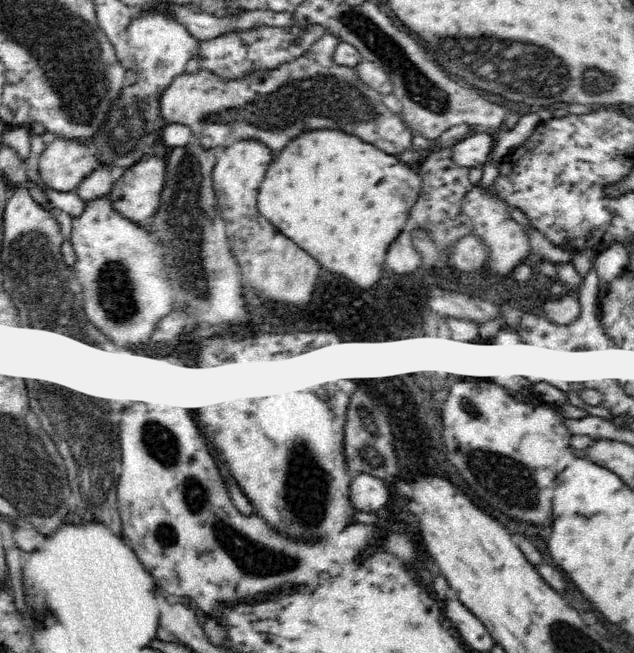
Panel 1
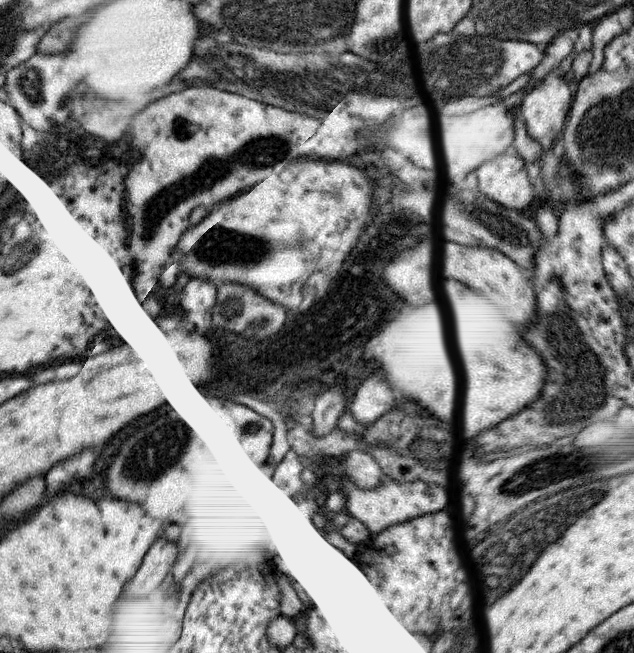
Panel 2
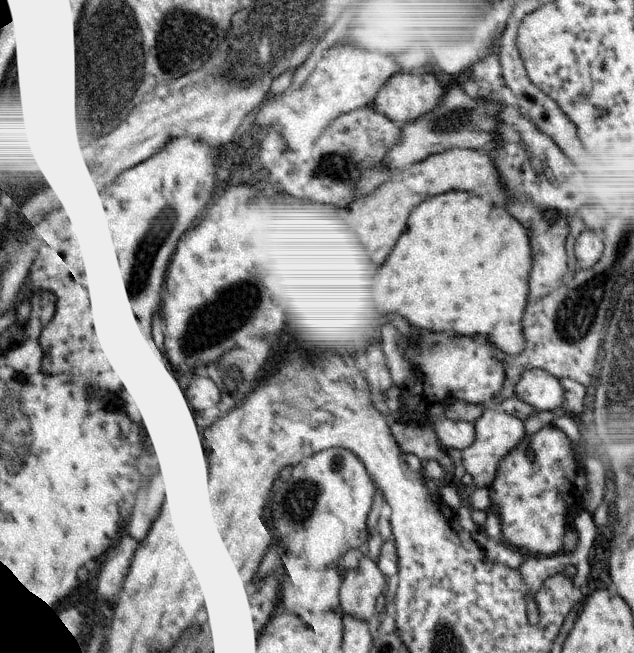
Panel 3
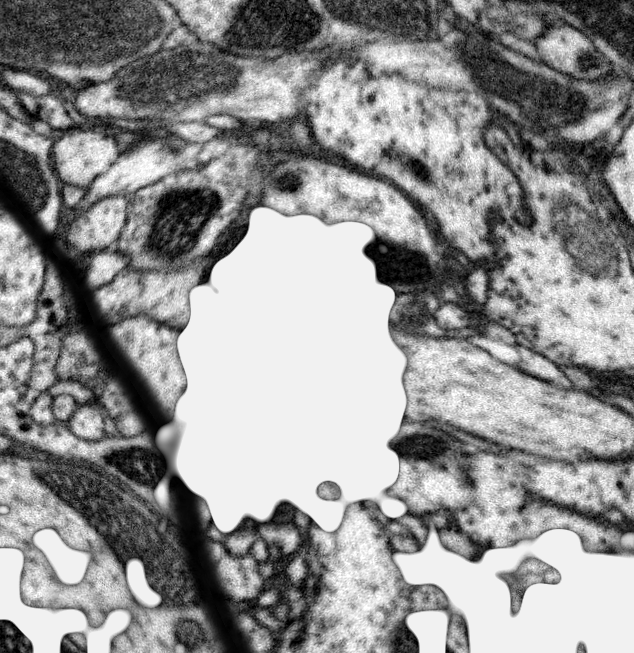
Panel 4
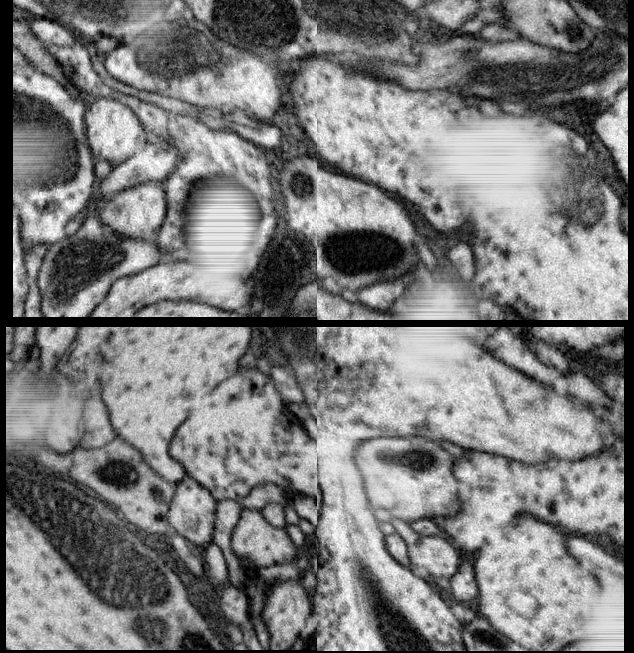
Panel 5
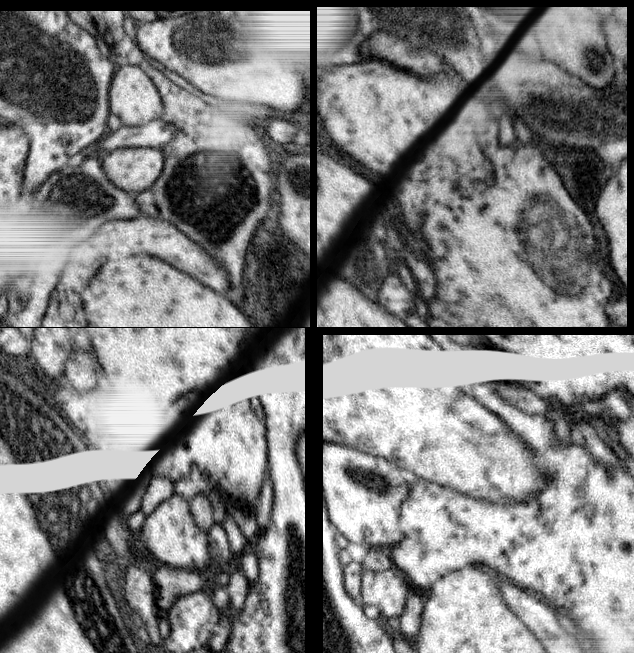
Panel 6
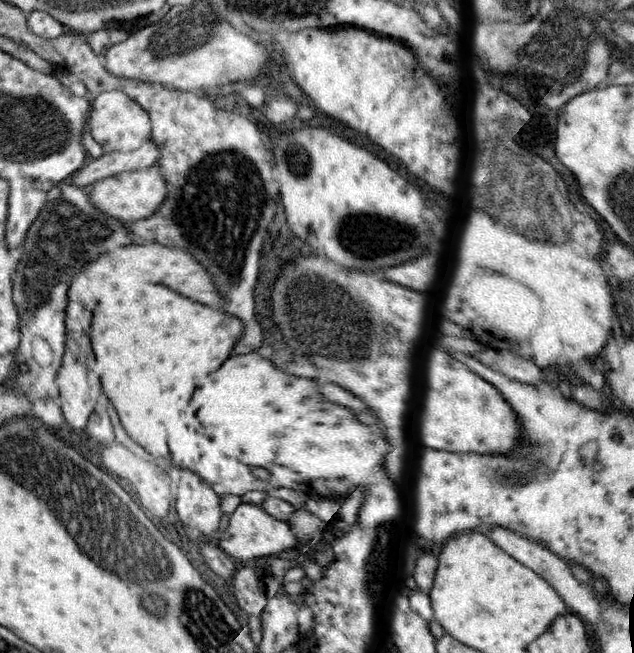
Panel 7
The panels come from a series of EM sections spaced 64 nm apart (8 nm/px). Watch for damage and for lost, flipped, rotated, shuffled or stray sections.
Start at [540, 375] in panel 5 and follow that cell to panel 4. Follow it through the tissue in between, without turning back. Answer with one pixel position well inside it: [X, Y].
[534, 366]

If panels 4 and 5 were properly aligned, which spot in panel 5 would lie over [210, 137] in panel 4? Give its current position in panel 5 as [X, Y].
[226, 129]

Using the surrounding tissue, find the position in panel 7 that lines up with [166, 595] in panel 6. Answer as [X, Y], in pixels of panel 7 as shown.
[268, 582]

